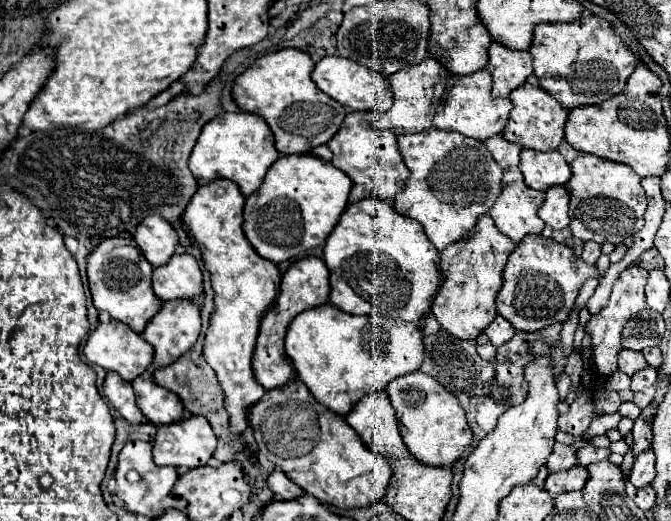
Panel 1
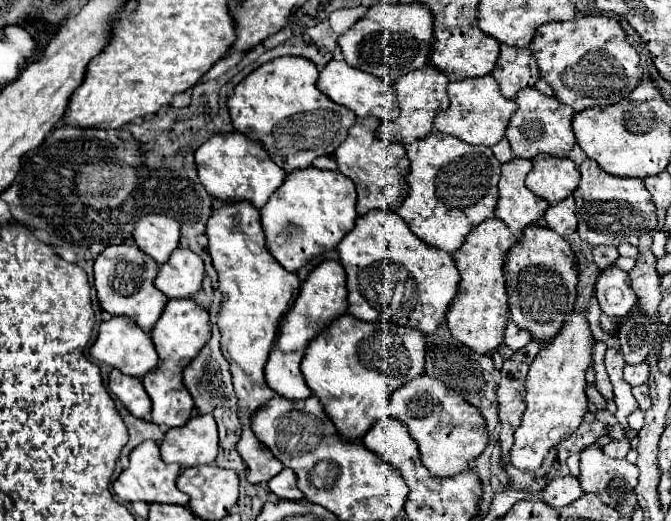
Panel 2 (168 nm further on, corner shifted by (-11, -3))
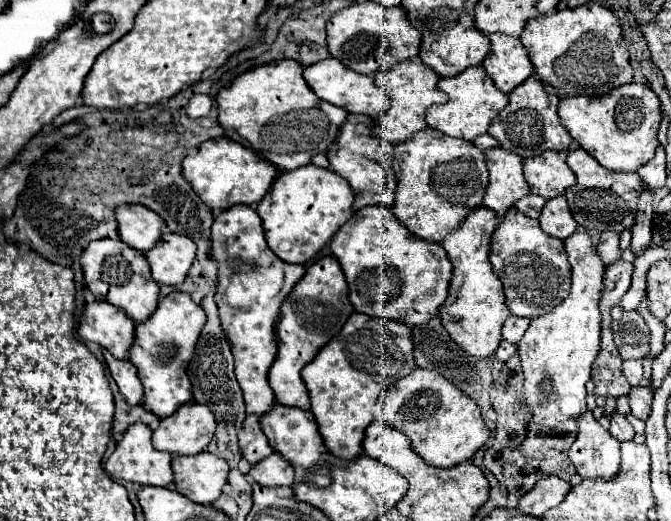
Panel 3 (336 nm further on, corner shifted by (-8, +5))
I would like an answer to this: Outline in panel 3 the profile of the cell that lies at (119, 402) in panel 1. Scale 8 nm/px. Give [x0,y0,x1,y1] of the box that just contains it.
[102,349,144,405]

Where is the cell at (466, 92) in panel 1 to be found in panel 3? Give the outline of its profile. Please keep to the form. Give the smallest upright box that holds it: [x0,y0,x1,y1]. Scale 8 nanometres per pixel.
[426,67,508,141]

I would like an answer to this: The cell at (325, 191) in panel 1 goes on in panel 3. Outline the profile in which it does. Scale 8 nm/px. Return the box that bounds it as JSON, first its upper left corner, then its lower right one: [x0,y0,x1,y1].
[256,163,354,263]

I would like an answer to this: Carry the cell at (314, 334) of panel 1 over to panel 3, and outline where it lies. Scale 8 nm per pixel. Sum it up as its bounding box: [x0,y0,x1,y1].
[304,313,416,461]

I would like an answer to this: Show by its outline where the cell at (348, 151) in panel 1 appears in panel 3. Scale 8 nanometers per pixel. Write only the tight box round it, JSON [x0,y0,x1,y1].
[328,115,396,211]

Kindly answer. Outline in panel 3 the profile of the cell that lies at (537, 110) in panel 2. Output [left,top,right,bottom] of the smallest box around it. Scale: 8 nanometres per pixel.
[488,75,574,159]

